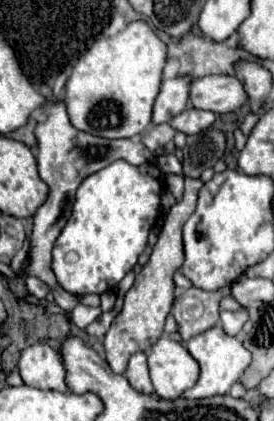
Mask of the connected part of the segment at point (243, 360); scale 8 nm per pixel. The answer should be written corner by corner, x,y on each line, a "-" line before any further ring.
219,324
213,326
213,328
209,328
207,332
203,332
203,334
191,338
191,340
187,342
187,350
189,350
189,354
199,362
201,372
199,372
197,384
195,384
191,390
187,390
181,398
191,398
191,400
195,400
195,398
211,398
211,396
227,394
227,392
231,390
231,386
241,378
243,370
251,364
251,352
245,350
245,346
243,346
237,338
227,336
227,334
221,330

